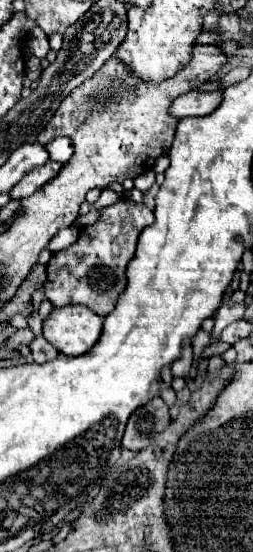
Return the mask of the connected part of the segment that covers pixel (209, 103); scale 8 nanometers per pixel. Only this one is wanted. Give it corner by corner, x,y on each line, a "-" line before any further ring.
191,90
187,94
181,94
179,98
175,98
175,102
171,104
171,114
175,118
185,118
185,116
205,116
209,112
213,112
213,108
217,108
221,104
223,92
199,92
199,90

